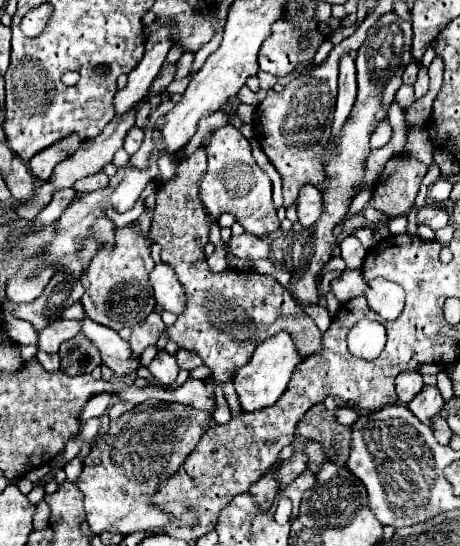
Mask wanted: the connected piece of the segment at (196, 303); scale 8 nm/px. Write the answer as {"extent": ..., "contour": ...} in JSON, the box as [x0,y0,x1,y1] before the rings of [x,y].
{"extent":[150,133,322,387],"contour":[[[208,133],[202,145],[186,159],[178,163],[176,175],[158,189],[158,201],[152,221],[150,239],[162,247],[162,261],[168,263],[178,281],[186,289],[186,311],[178,321],[168,327],[168,339],[176,341],[180,349],[188,349],[204,359],[204,365],[212,369],[212,377],[218,387],[232,377],[252,357],[252,351],[278,331],[288,331],[302,357],[308,357],[322,347],[322,333],[316,323],[304,313],[304,309],[292,299],[288,289],[270,277],[258,273],[236,273],[224,269],[222,273],[210,273],[202,247],[208,243],[208,233],[216,217],[212,217],[200,201],[200,179],[206,173],[206,145],[212,133]]]}

